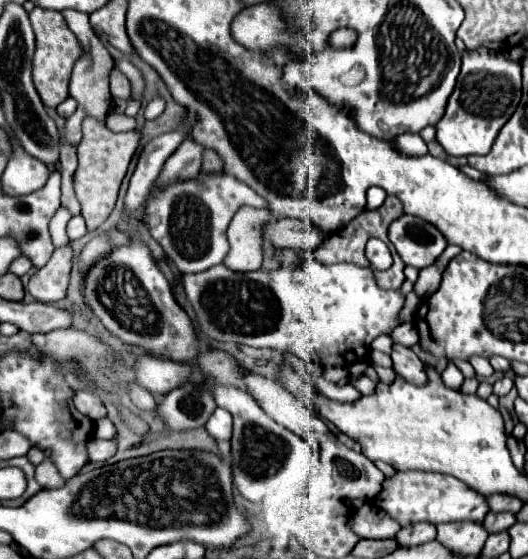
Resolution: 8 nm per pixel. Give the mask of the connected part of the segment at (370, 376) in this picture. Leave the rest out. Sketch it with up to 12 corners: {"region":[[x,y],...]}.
{"region":[[369,366],[365,376],[353,382],[361,394],[375,392],[377,372]]}

